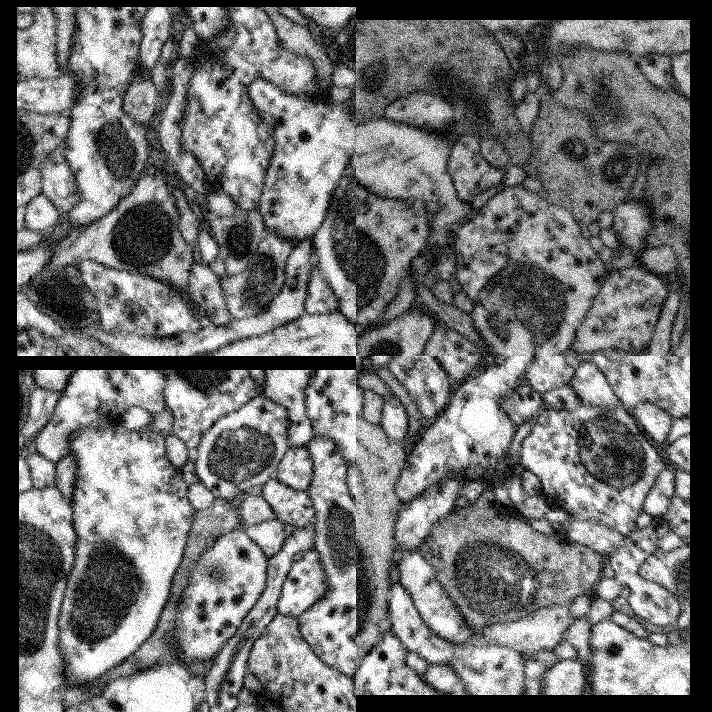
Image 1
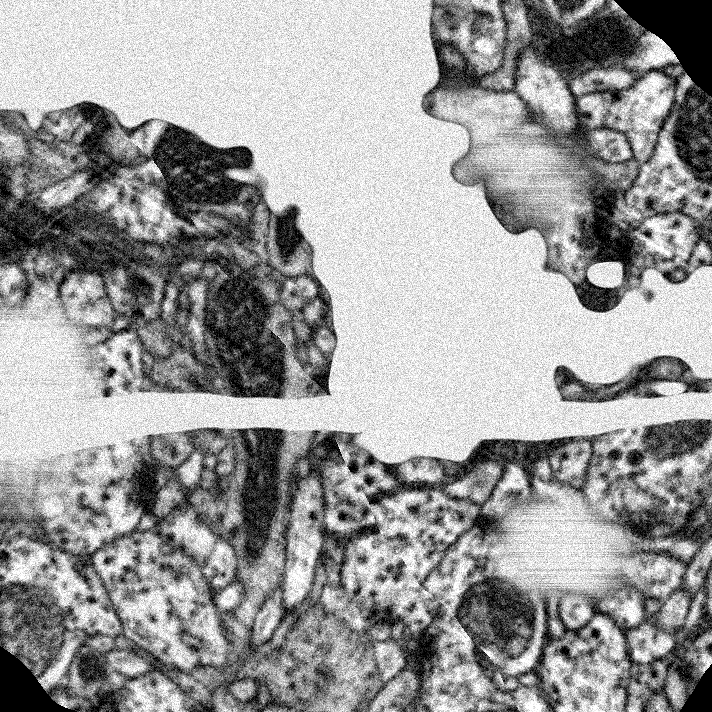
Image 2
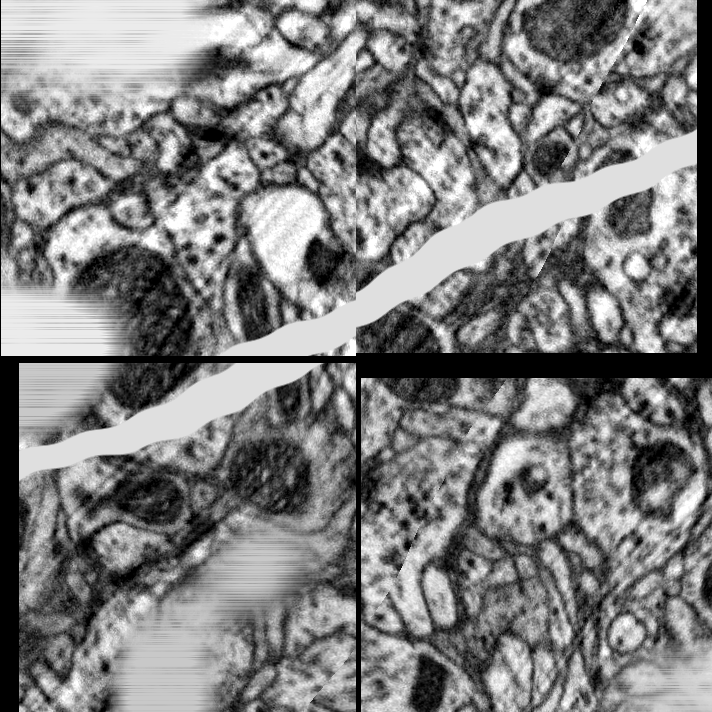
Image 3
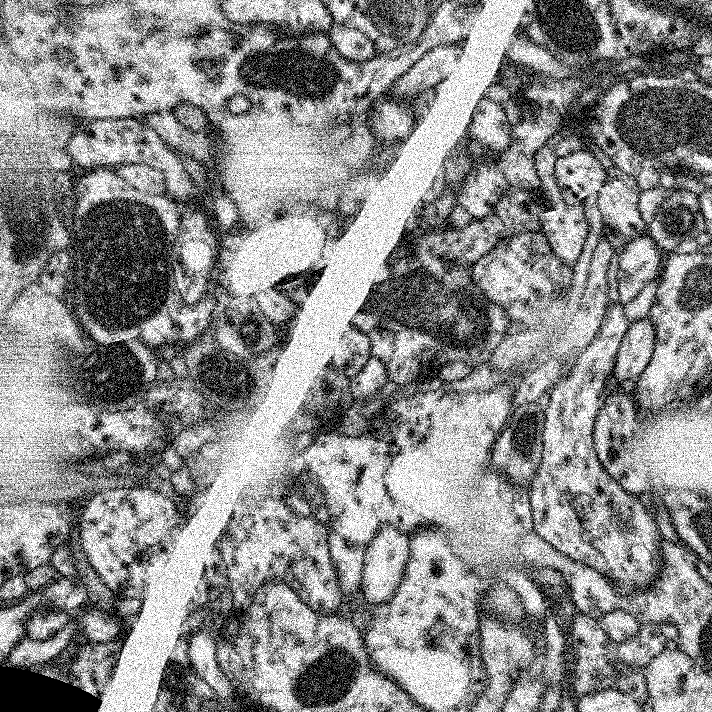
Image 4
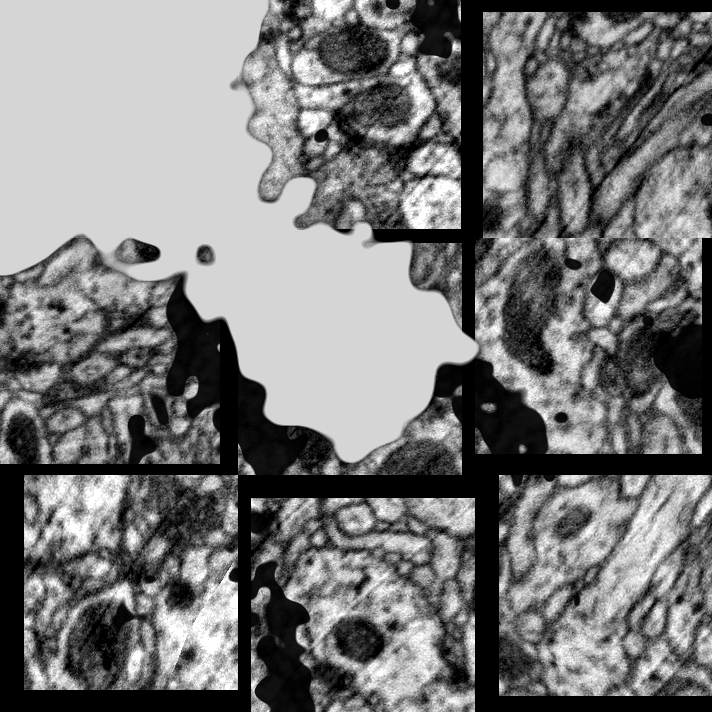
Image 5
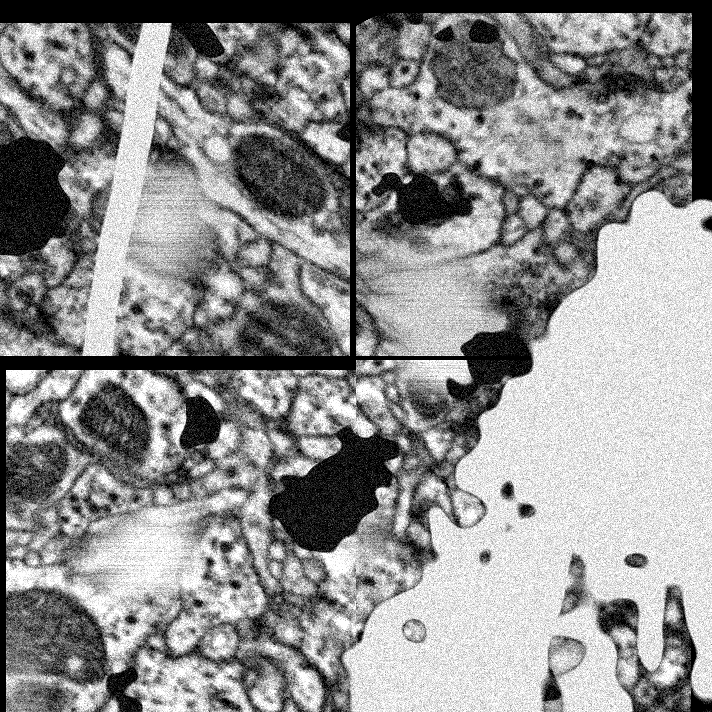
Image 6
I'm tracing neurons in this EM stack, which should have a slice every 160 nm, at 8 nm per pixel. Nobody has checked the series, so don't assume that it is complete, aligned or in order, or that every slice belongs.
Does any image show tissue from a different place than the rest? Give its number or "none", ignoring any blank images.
5

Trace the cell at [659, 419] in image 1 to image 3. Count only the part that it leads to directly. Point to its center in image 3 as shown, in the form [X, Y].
[711, 400]

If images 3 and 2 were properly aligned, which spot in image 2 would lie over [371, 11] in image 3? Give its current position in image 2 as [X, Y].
[604, 103]

